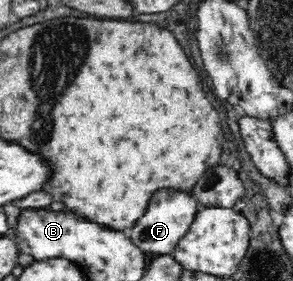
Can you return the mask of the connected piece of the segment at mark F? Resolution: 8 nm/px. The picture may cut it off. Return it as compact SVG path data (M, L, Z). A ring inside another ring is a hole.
M169 190L157 192L157 196L153 196L153 204L147 208L147 214L135 223L127 235L143 252L159 254L159 257L169 255L187 234L199 208L198 200L192 194Z

